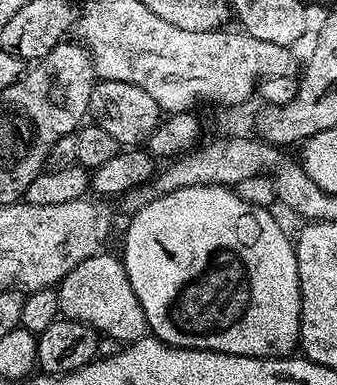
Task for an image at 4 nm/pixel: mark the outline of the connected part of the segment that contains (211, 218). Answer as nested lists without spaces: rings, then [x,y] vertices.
[[[190,186],[154,198],[152,202],[145,204],[145,208],[130,215],[131,223],[123,234],[121,257],[125,272],[129,276],[129,284],[133,284],[137,300],[141,300],[147,329],[154,337],[166,342],[168,346],[184,346],[186,350],[216,350],[222,354],[236,354],[250,358],[285,358],[296,353],[301,320],[301,288],[297,276],[295,243],[289,234],[287,238],[282,224],[270,214],[271,212],[266,206],[254,206],[241,200],[241,196],[237,196],[234,189],[226,186]]]

